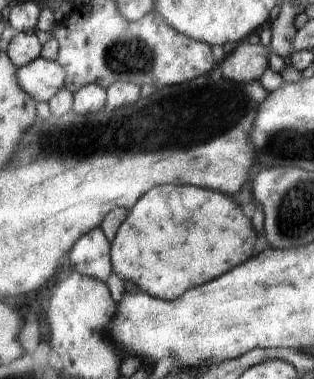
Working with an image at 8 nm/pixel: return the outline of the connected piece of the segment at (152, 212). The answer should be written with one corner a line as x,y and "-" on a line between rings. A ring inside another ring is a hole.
174,185
148,191
148,195
136,203
136,211
127,215
126,221
111,240
111,263
116,275
138,285
142,292
163,300
178,299
192,285
212,281
232,267
244,263
252,255
256,243
256,231
252,229
250,219
242,213
242,209
228,195
210,189
188,185
178,187
178,209
186,211
188,221
184,221
182,213
182,223
172,223
170,211
166,215
162,211
164,207
170,207
168,201
174,197
170,187
-
176,243
178,251
166,251
176,249

